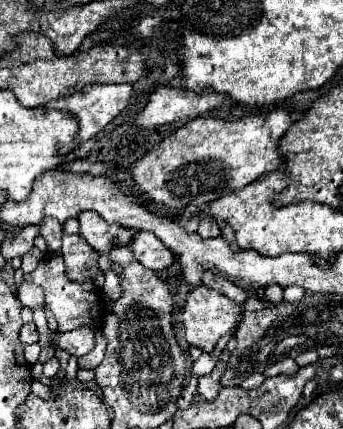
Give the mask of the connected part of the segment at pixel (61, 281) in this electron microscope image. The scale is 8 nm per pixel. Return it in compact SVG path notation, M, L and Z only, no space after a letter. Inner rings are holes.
M50 255L50 257L42 259L40 265L32 273L24 275L24 281L36 283L36 285L42 287L42 291L44 291L44 307L48 307L52 311L52 315L56 317L58 333L66 333L66 331L72 331L72 329L82 327L82 325L88 325L88 327L94 329L96 345L88 355L78 359L78 367L80 369L96 369L102 363L104 349L106 349L106 337L102 333L106 307L100 301L102 299L100 289L94 283L74 283L74 281L70 281L66 277L66 273L64 273L64 259L60 255Z

